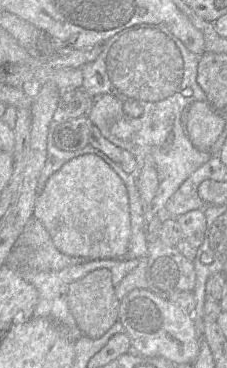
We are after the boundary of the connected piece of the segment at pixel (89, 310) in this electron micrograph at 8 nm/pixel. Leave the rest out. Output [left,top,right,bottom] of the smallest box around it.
[67,269,120,339]

